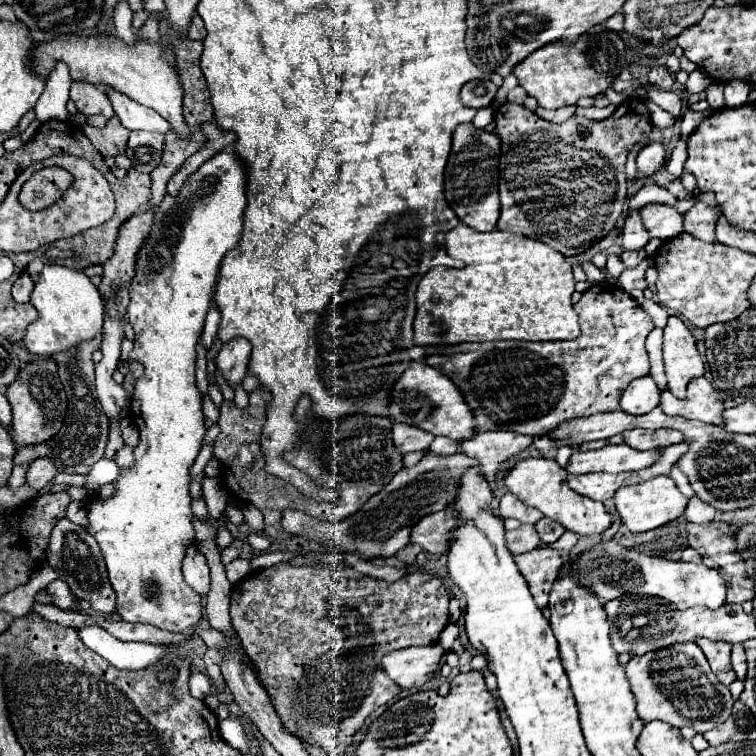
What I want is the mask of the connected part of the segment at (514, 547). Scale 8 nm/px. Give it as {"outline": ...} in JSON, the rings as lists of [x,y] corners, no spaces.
{"outline":[[[520,525],[516,531],[506,531],[506,543],[514,555],[522,555],[534,547],[540,547],[540,537],[534,525]]]}

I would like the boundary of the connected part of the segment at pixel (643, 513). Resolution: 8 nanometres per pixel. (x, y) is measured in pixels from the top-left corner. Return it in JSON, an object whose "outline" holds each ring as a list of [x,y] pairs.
{"outline":[[[666,475],[652,477],[652,479],[648,479],[648,481],[640,483],[640,485],[620,487],[612,499],[614,499],[616,511],[620,515],[620,521],[632,533],[650,531],[650,529],[656,529],[656,527],[660,527],[660,525],[664,525],[668,521],[678,519],[684,513],[684,507],[688,503],[688,499],[678,491],[676,483],[670,477],[666,477]]]}

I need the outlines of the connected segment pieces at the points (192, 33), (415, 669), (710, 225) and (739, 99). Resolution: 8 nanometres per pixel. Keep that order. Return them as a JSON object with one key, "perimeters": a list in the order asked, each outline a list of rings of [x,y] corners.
{"perimeters":[[[[194,15],[194,19],[192,19],[192,25],[190,25],[190,29],[188,29],[188,37],[190,37],[192,41],[202,41],[202,39],[206,37],[204,21],[202,21],[198,15]]],[[[438,643],[398,649],[382,657],[382,671],[402,689],[420,689],[438,669],[442,653],[444,649]]],[[[698,201],[692,209],[684,213],[684,233],[700,241],[714,241],[714,223],[720,211],[716,213],[710,205]]],[[[742,81],[726,83],[724,85],[726,107],[742,107],[748,101],[748,93],[750,93],[750,85],[748,83],[742,83]]]]}

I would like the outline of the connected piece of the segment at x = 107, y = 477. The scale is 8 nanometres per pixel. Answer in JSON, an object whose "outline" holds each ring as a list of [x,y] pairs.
{"outline":[[[100,459],[92,469],[90,473],[86,475],[86,489],[88,491],[98,491],[102,485],[106,483],[112,483],[120,473],[120,467],[112,461],[112,459]]]}

